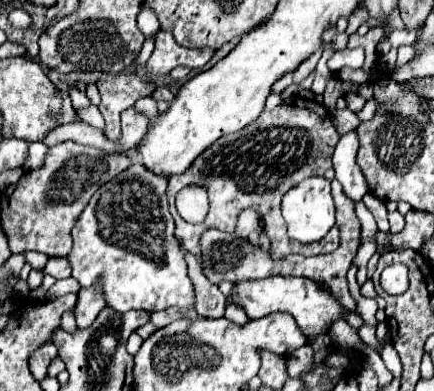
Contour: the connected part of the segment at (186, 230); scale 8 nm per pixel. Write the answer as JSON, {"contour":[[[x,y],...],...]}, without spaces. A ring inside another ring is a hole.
{"contour":[[[294,95],[290,99],[284,99],[282,105],[278,105],[274,111],[262,111],[262,115],[254,123],[246,125],[246,129],[234,135],[220,137],[220,141],[208,147],[204,153],[200,153],[196,161],[182,175],[174,175],[168,179],[166,195],[168,195],[170,213],[176,221],[176,233],[174,233],[176,239],[184,245],[186,251],[190,251],[194,257],[200,257],[200,237],[208,227],[234,233],[240,211],[254,209],[264,221],[264,231],[272,241],[272,251],[276,257],[286,257],[290,253],[320,255],[320,253],[334,251],[340,243],[336,227],[330,229],[330,237],[326,237],[326,245],[318,245],[318,247],[292,245],[292,239],[286,235],[286,225],[280,215],[280,201],[286,189],[292,189],[306,177],[320,175],[330,181],[334,179],[334,169],[330,159],[338,139],[340,135],[336,133],[330,115],[316,101],[308,101]],[[188,185],[202,185],[208,189],[210,211],[206,219],[196,225],[180,219],[174,207],[176,193]]]}

